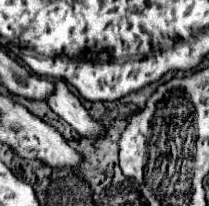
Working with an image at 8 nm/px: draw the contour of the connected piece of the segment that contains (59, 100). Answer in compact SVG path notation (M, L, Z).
M63 79L55 81L55 93L45 99L53 113L57 113L63 121L67 121L79 135L83 137L103 137L103 127L91 119L81 101L69 91Z

